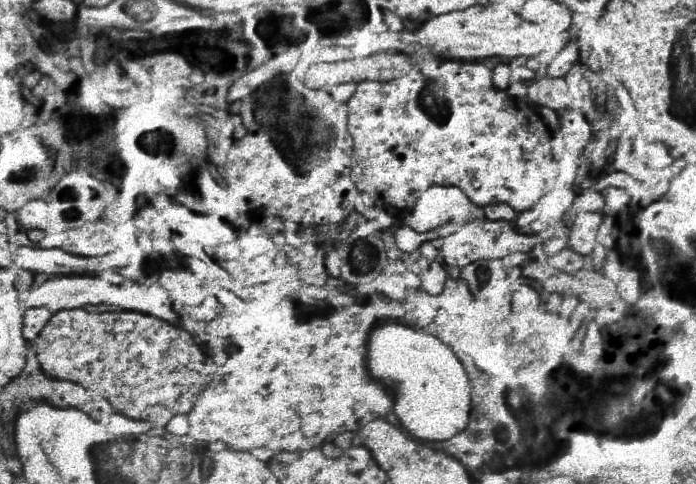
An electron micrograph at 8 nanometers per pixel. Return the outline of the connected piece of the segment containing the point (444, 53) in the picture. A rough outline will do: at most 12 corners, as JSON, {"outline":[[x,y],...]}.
{"outline":[[501,3],[377,35],[377,51],[550,61],[575,38]]}

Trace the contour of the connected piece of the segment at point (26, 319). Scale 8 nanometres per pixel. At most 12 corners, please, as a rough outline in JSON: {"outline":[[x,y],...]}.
{"outline":[[27,309],[23,337],[33,341],[51,317],[49,309]]}

